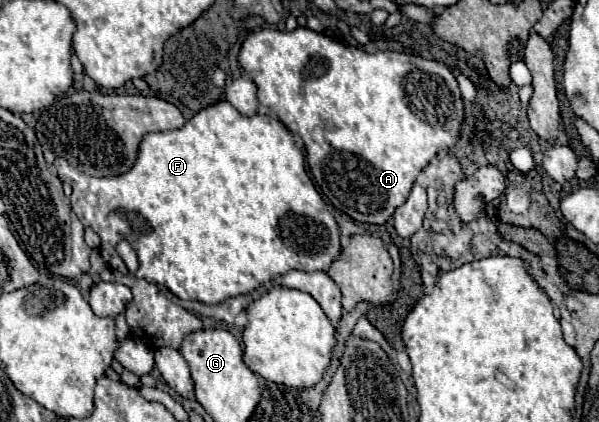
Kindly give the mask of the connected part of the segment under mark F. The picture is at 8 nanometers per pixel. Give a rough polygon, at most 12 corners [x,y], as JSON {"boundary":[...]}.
{"boundary":[[207,105],[127,173],[55,159],[135,275],[221,303],[325,271],[339,227],[293,135]]}

